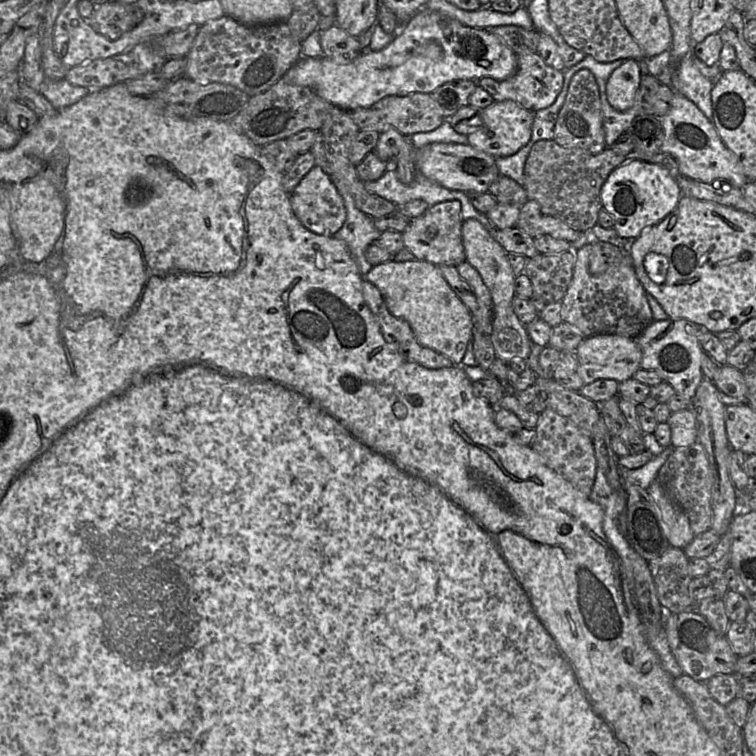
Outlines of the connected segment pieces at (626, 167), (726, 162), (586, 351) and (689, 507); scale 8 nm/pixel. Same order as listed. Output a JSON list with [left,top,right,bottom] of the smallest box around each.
[[601,159,681,238],[658,92,749,188],[577,334,642,385],[656,441,713,536]]

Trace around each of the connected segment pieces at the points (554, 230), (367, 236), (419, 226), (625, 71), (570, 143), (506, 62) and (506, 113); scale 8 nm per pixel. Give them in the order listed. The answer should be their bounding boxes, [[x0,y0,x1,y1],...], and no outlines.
[[516,200,582,243],[333,191,381,276],[402,201,466,266],[606,59,640,112],[553,69,606,155],[281,8,517,111],[468,100,534,158]]

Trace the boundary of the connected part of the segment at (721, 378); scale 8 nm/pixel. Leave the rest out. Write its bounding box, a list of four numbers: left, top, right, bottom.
[712,364,747,406]

